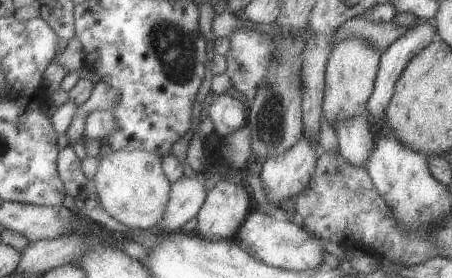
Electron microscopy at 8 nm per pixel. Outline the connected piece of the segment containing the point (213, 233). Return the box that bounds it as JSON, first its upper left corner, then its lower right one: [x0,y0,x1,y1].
[191,178,251,242]

